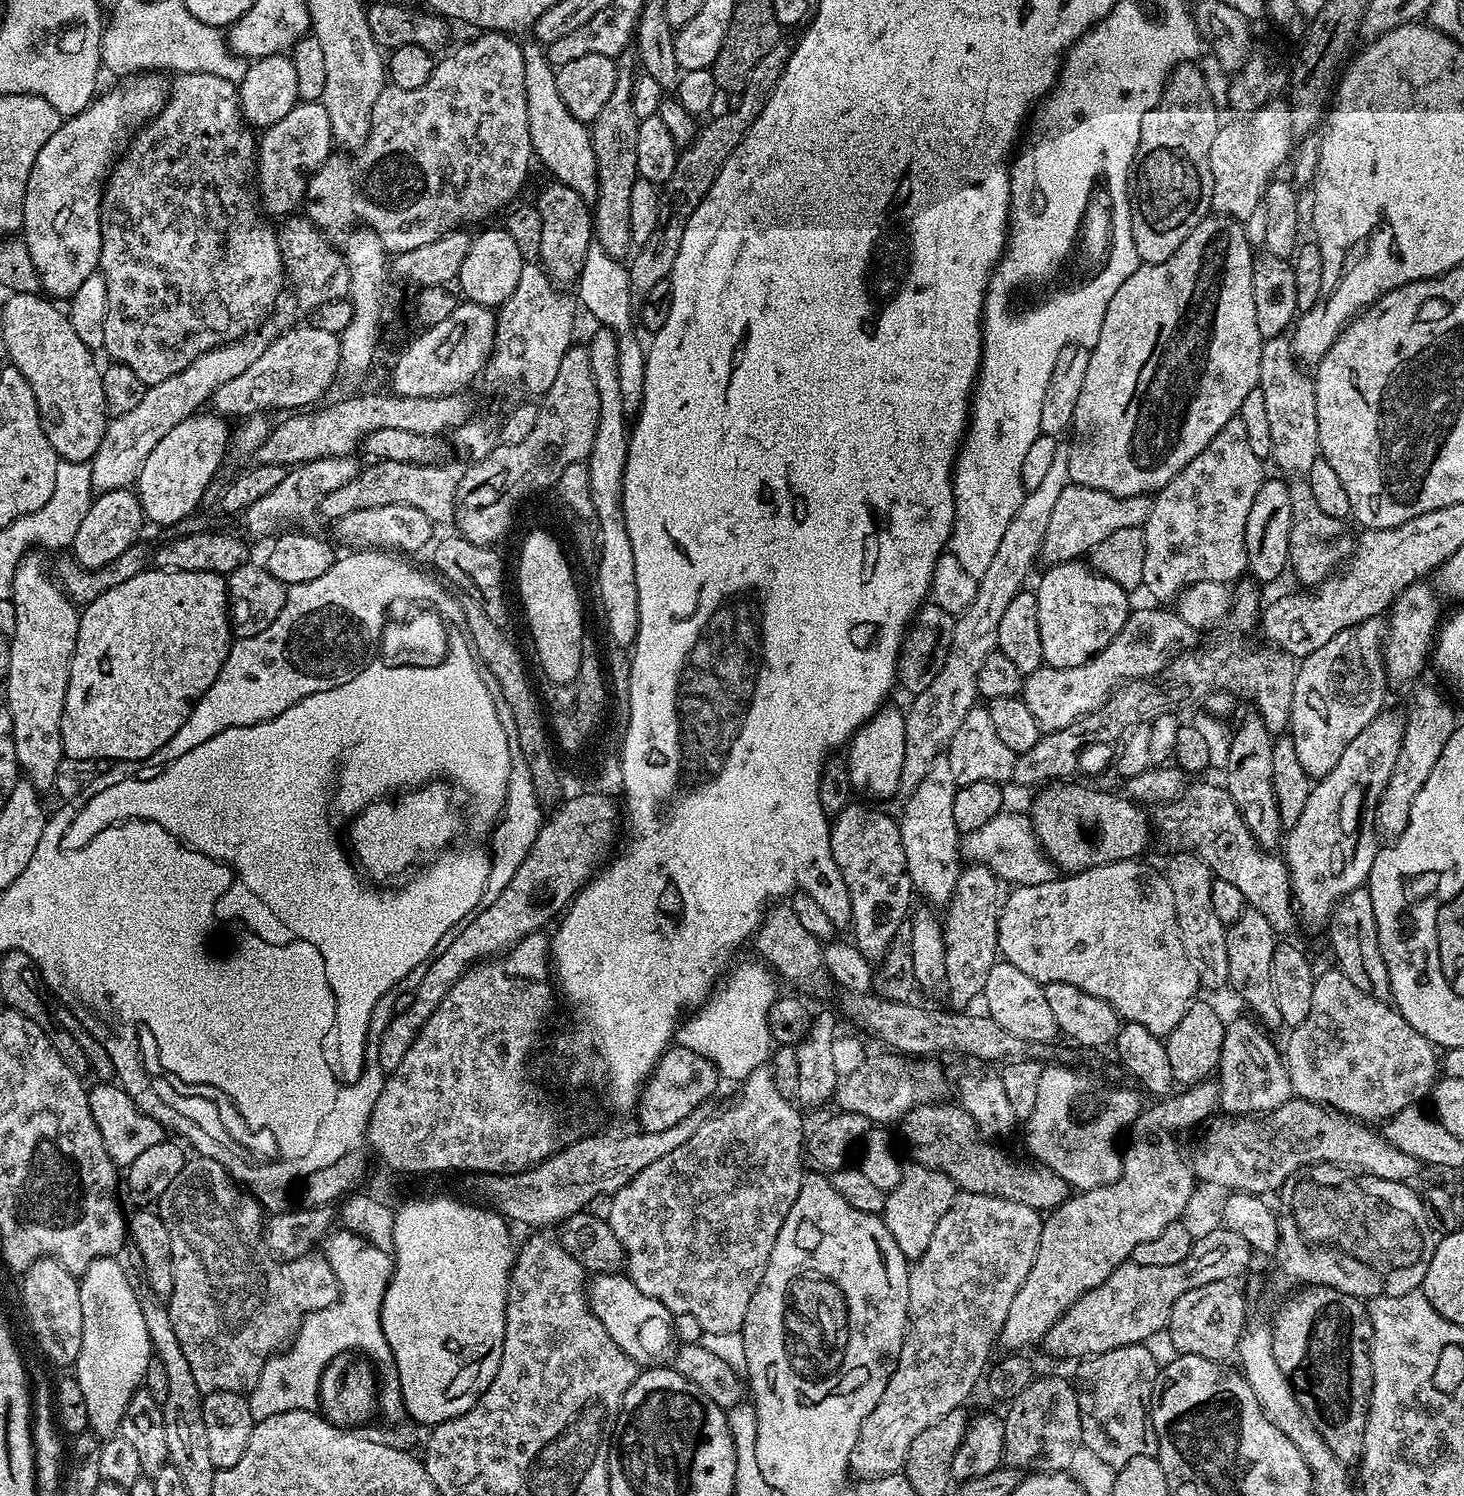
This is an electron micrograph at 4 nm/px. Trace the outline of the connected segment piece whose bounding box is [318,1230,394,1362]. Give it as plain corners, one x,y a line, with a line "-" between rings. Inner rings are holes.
336,1231
327,1237
322,1255
334,1270
336,1282
340,1287
340,1296
336,1303
318,1310
318,1313
320,1316
352,1316
352,1320
360,1320
360,1324
364,1324
364,1340
368,1340
368,1344
360,1344
356,1352
363,1354
369,1361
382,1361
391,1351
388,1349
388,1343
380,1325
380,1311
388,1283
392,1281
393,1257
383,1247
371,1244
357,1233

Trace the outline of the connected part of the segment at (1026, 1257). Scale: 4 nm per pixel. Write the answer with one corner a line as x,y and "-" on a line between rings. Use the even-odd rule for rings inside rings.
966,1192
957,1195
950,1210
942,1214
942,1222
934,1226
926,1254
918,1257
910,1268
908,1333
902,1342
898,1366
890,1382
886,1382
886,1390
878,1406
874,1406
874,1410
870,1410
870,1418
862,1422
858,1442
854,1442
854,1450
850,1450
848,1466
855,1475
856,1472
860,1478
897,1475
906,1462
910,1442
914,1442
926,1426
934,1426
938,1418
950,1414
950,1410
967,1405
968,1395
975,1390
979,1380
981,1383
989,1367
988,1355
1006,1322
1010,1302
1014,1302
1014,1294
1018,1294
1022,1282
1026,1282
1026,1274
1030,1274
1030,1266
1034,1266
1041,1227
1042,1216
1036,1209
986,1194

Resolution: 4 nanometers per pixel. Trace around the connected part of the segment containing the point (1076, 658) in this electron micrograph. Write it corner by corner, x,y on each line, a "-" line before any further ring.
1067,560
1064,564
1054,564
1043,569
1044,577
1034,588
1038,602
1038,634
1042,634
1042,654
1044,664
1049,668
1069,668
1082,666
1091,656
1100,651
1124,629
1130,611
1129,593
1118,582
1093,572
1087,563

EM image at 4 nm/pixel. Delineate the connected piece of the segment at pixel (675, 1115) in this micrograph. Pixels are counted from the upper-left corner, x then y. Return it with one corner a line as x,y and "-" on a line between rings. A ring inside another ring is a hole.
669,1047
660,1055
648,1080
636,1098
634,1115
641,1129
645,1132
670,1130
670,1126
678,1126
682,1118
686,1118
695,1110
703,1108
708,1099
716,1092
718,1073
714,1065
702,1054
689,1048

